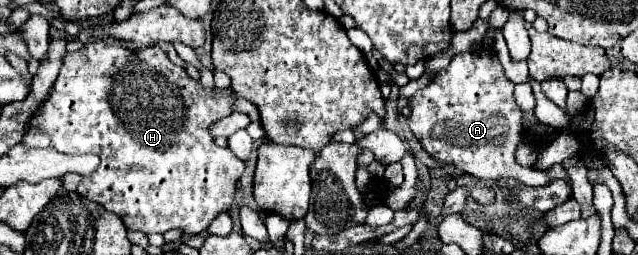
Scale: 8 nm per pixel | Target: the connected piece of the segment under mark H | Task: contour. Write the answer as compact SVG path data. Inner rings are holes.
M95 38L81 50L63 56L63 66L51 94L35 112L31 124L45 130L59 152L99 154L101 164L89 176L83 176L77 192L119 214L127 228L145 234L163 234L179 228L183 234L195 236L207 230L217 214L231 208L237 180L245 170L245 164L229 148L219 148L209 134L209 126L233 110L231 90L207 90L183 66L173 64L159 46L129 50L121 44Z

